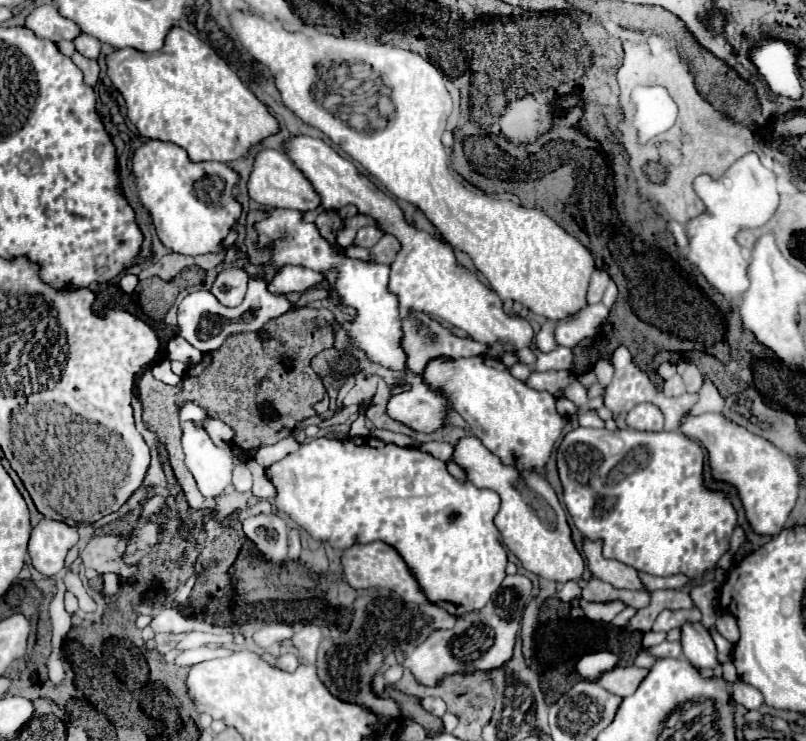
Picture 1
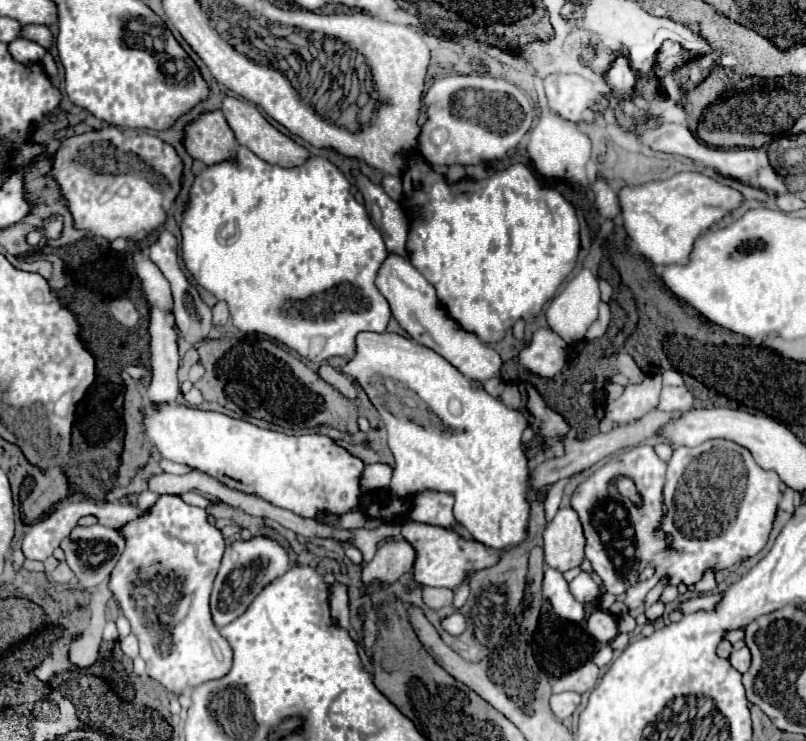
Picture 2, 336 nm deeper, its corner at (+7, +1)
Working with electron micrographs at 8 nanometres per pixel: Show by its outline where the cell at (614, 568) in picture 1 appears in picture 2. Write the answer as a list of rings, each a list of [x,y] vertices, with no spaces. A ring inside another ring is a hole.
[[[559,508],[555,518],[547,522],[543,530],[543,542],[545,562],[551,568],[565,572],[581,564],[585,558],[585,536],[573,508]]]

